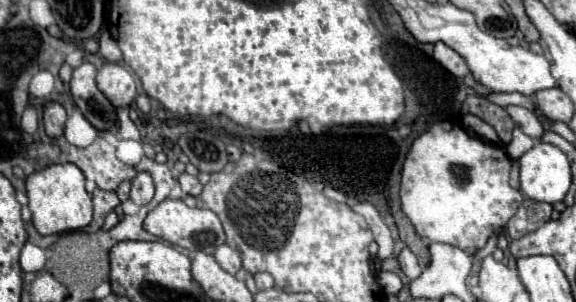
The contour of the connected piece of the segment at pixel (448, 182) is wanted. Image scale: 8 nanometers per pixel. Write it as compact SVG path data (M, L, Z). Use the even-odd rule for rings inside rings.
M440 120L432 124L426 132L422 132L412 142L406 154L402 182L400 182L402 212L410 218L420 238L426 236L430 242L444 242L462 248L468 254L474 254L480 248L484 248L490 236L506 228L508 220L516 214L518 206L524 200L522 192L514 190L508 184L508 176L510 176L510 158L502 146L490 144L466 132L460 124L454 124L450 120Z

